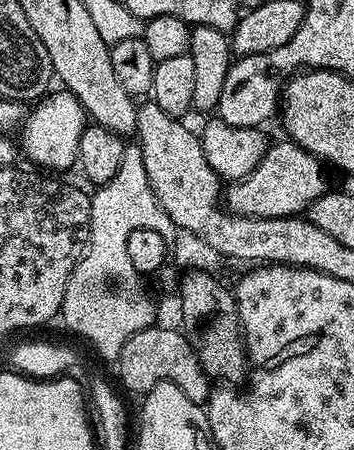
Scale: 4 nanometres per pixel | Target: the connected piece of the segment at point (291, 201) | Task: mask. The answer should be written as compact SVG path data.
M292 140L274 143L265 151L256 169L230 189L229 200L233 208L245 216L285 218L300 215L326 191L321 165L319 156Z

